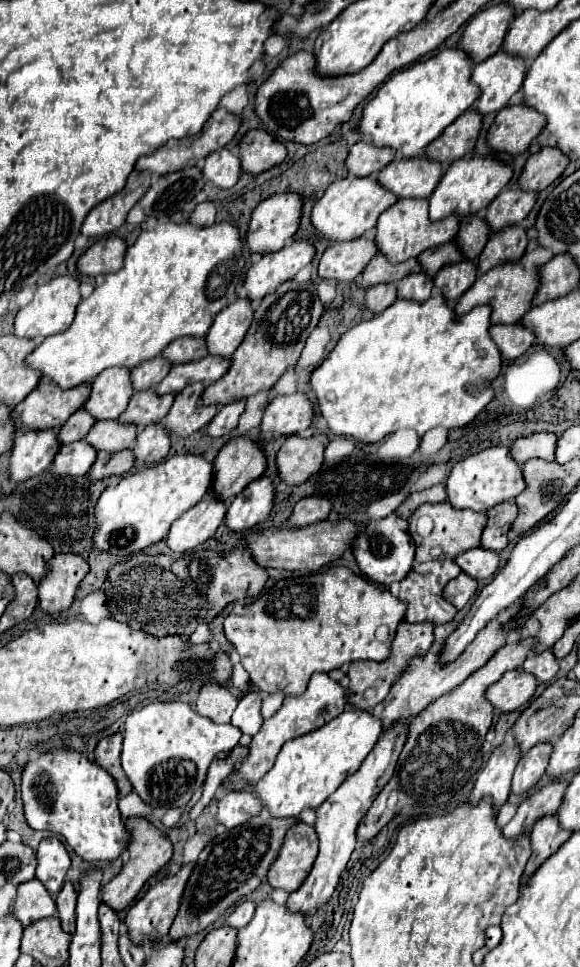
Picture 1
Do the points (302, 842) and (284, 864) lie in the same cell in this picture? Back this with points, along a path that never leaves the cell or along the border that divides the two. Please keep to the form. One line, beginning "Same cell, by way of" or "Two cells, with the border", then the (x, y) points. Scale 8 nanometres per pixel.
Same cell, by way of (288, 864)

